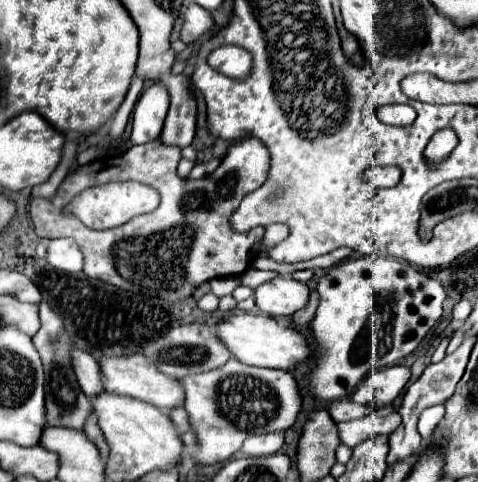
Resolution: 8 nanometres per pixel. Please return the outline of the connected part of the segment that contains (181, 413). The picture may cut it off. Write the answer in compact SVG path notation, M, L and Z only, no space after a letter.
M172 408L172 410L168 412L168 416L170 416L170 420L172 420L178 428L182 428L182 430L190 430L188 416L186 416L186 410L184 410L184 408Z

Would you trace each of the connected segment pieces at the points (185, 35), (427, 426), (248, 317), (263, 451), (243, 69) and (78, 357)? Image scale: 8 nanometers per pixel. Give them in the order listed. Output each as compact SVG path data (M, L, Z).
M190 4L184 14L184 24L180 30L182 42L194 42L198 36L202 36L212 26L212 16L198 4Z
M443 405L429 407L420 413L417 429L422 436L422 440L428 440L434 434L434 430L440 424L444 414L445 408Z
M248 312L232 314L230 318L216 324L216 336L222 340L222 344L226 344L226 348L232 352L236 360L248 366L290 370L310 356L306 338L298 330L280 326L276 318L264 314L248 314Z
M270 432L270 434L260 434L260 436L250 436L246 438L242 452L246 456L268 456L274 454L282 448L284 444L284 434L282 432Z
M224 44L210 52L208 64L218 72L228 74L230 78L246 78L252 64L252 56L240 46Z
M74 346L72 352L70 352L70 362L72 362L72 370L76 374L76 380L78 380L80 388L82 388L82 392L88 398L102 392L98 362L90 356L90 352Z

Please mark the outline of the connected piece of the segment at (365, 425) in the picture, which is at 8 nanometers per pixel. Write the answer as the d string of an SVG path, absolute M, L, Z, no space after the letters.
M390 414L386 418L380 416L366 416L366 418L358 418L358 420L348 420L348 422L340 422L338 424L338 434L342 444L346 444L348 448L356 448L358 444L380 436L380 434L392 434L398 426L402 424L400 414Z

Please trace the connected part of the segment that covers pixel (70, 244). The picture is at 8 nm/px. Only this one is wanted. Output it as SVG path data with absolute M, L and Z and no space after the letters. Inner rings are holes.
M58 238L50 240L48 244L48 256L46 260L66 274L76 274L83 269L83 255L80 248L70 238Z

